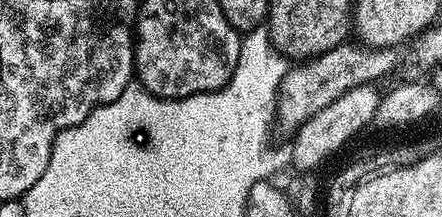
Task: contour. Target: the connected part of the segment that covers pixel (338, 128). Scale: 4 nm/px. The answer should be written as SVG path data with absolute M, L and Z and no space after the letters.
M373 84L351 88L351 92L343 92L339 100L327 104L327 108L323 108L296 127L297 139L293 142L293 154L291 150L292 165L294 162L297 165L296 169L301 172L316 171L316 166L320 162L327 161L344 142L351 141L368 122L372 123L382 97L377 89L378 87Z

